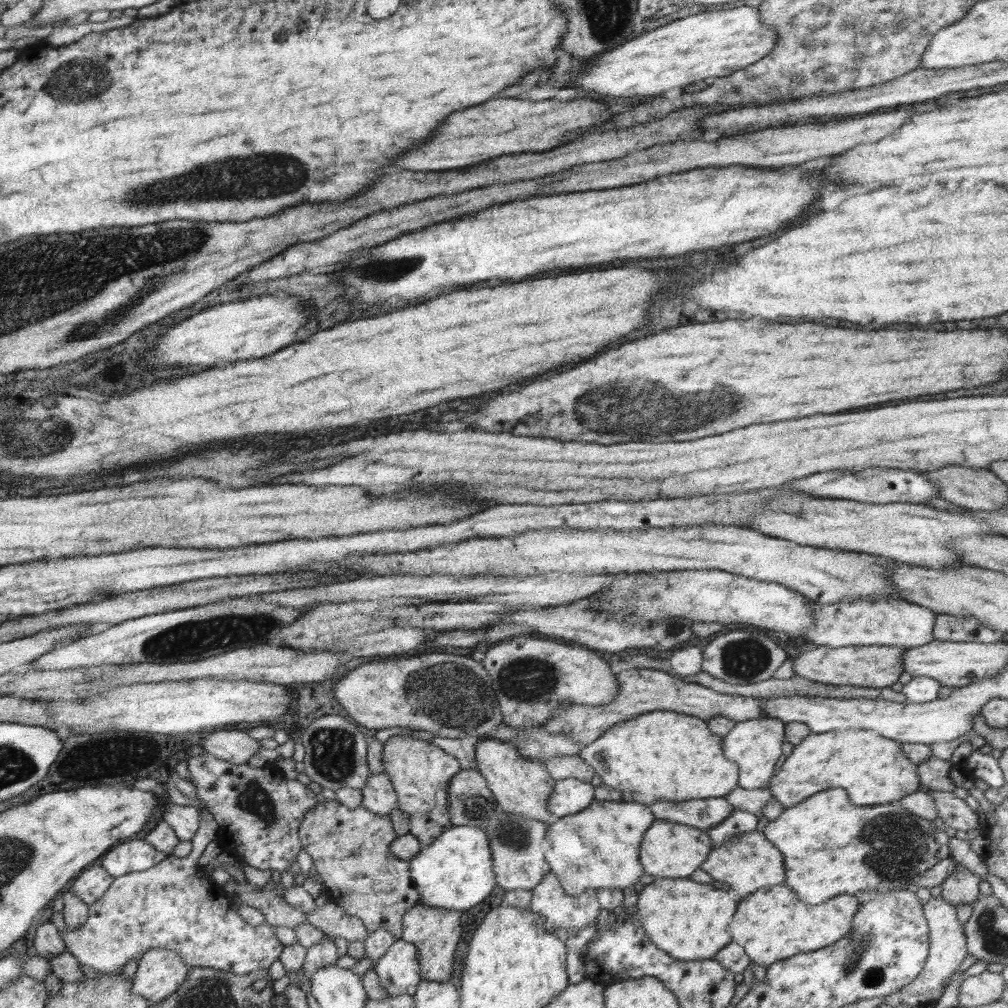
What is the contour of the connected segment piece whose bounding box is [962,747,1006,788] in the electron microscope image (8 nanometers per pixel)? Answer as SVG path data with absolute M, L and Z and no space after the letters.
M976 747L964 760L962 767L972 778L980 778L992 788L1000 788L1006 783L997 759L990 754L981 754Z

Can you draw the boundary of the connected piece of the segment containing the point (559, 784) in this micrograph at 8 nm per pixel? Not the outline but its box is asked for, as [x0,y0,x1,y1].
[548,777,595,818]

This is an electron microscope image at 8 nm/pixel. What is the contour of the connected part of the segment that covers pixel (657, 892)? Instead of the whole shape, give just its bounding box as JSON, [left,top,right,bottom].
[635,878,737,961]

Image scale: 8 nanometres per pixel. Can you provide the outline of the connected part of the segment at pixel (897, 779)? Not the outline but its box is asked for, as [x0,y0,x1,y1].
[766,729,921,809]

